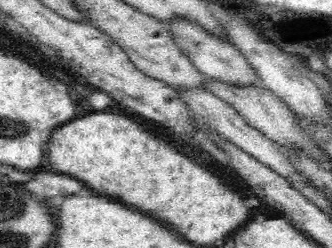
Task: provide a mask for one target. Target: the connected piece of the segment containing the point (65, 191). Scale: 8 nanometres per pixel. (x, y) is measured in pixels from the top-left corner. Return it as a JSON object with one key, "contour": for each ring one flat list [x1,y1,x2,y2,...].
{"contour":[[37,173,37,177,29,180,29,189,37,193,37,197,67,197,67,195,81,195,91,197,93,193,73,177,57,175,57,173]]}

